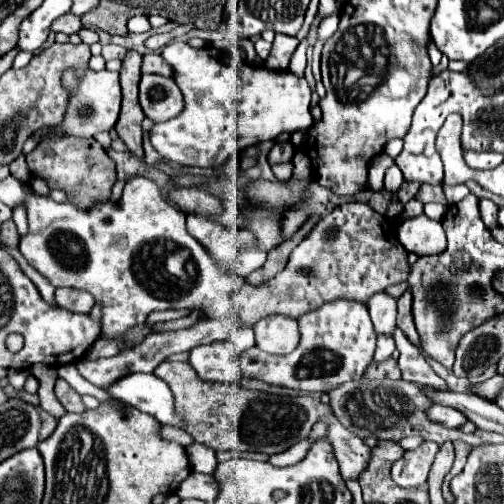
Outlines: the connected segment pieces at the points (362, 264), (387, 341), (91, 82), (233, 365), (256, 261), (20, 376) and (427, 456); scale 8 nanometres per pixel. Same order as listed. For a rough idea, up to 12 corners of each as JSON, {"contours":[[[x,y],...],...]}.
{"contours":[[[338,205],[234,323],[298,319],[408,279],[394,223]],[[380,337],[372,361],[384,361],[396,349],[392,337]],[[64,73],[72,93],[58,125],[92,137],[116,125],[118,73]],[[230,341],[194,347],[190,365],[204,381],[242,381]],[[200,215],[186,229],[240,277],[266,261],[256,235]],[[30,369],[8,371],[8,383],[24,391],[24,383],[30,375]],[[424,441],[392,465],[400,487],[426,483],[438,443]]]}

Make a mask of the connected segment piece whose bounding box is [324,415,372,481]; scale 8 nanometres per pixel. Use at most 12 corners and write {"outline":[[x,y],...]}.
{"outline":[[334,415],[326,439],[334,447],[344,481],[358,481],[370,447]]}

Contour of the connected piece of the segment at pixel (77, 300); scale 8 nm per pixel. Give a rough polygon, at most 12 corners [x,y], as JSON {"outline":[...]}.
{"outline":[[56,289],[58,307],[90,313],[94,297],[78,289]]}

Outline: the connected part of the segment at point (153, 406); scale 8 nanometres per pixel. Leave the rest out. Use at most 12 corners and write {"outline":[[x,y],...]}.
{"outline":[[132,373],[108,393],[182,429],[172,391],[154,373]]}

